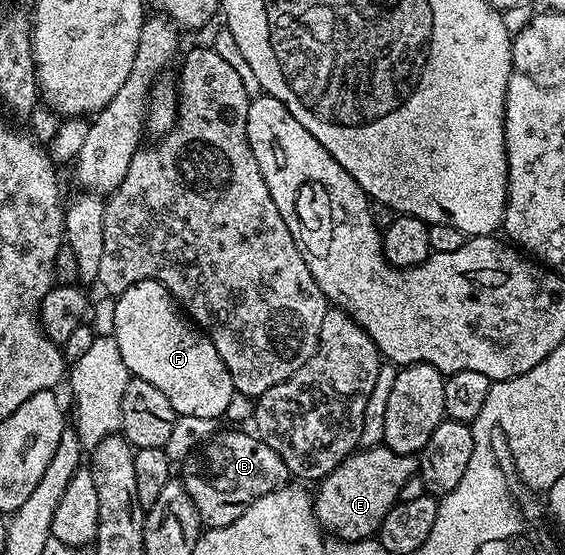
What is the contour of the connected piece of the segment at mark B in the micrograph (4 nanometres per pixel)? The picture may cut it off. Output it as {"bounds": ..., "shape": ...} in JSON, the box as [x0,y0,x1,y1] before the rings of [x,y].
{"bounds":[180,430,291,528],"shape":[[[219,430],[213,439],[206,440],[201,450],[181,464],[180,482],[207,528],[232,525],[244,513],[247,503],[264,497],[264,493],[272,493],[277,487],[287,486],[291,478],[284,461],[257,434],[247,431]]]}

